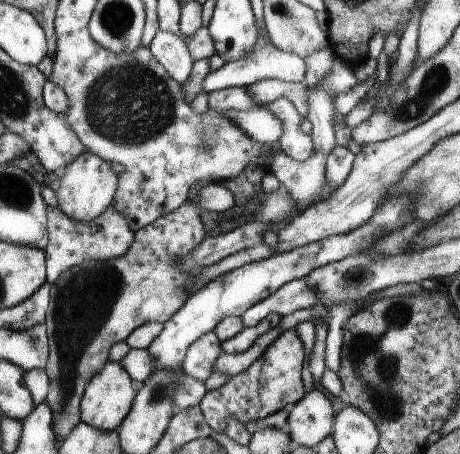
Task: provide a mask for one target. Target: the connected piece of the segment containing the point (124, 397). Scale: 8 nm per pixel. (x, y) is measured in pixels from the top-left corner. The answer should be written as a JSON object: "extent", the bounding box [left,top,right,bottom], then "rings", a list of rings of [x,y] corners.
{"extent":[80,360,138,432],"rings":[[[108,360],[104,370],[100,374],[96,374],[84,390],[84,396],[80,400],[80,418],[84,424],[88,424],[100,432],[114,432],[114,430],[118,430],[118,426],[124,422],[124,418],[132,410],[136,394],[138,394],[138,386],[130,378],[130,374],[118,362]]]}

